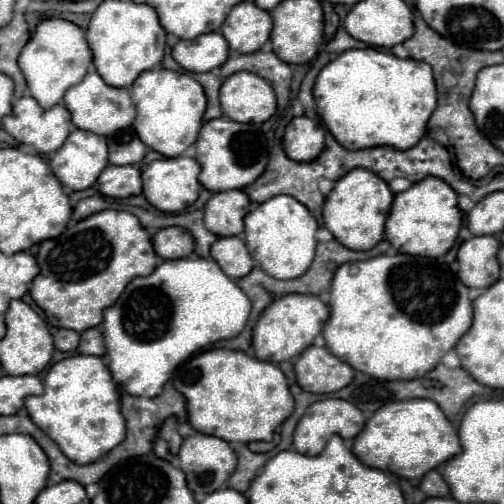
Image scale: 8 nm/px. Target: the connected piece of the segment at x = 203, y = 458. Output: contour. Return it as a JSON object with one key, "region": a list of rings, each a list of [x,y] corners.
{"region":[[[196,433],[184,439],[180,453],[180,469],[186,473],[190,491],[212,493],[220,489],[236,469],[236,453],[218,437]]]}

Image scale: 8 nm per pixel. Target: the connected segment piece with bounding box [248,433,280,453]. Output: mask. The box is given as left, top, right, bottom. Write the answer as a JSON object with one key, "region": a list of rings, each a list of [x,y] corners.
{"region":[[[276,433],[276,435],[274,435],[274,441],[270,441],[270,443],[258,441],[258,443],[250,443],[248,447],[250,447],[250,451],[254,451],[254,453],[268,453],[268,451],[274,449],[278,443],[280,443],[280,435]]]}

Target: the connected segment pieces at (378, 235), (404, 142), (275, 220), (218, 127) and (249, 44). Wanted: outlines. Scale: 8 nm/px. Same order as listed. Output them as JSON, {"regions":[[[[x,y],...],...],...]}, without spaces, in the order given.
{"regions":[[[[352,169],[342,179],[336,181],[332,193],[326,197],[322,217],[326,229],[334,235],[338,243],[354,251],[368,251],[378,241],[384,239],[384,223],[390,213],[394,193],[388,183],[384,183],[376,173],[368,169]]],[[[350,49],[330,61],[316,77],[314,99],[318,115],[322,117],[334,139],[346,149],[368,149],[368,147],[394,147],[400,151],[412,149],[424,135],[428,119],[438,107],[436,83],[432,67],[416,59],[400,59],[390,51],[378,49]]],[[[276,195],[246,215],[244,241],[252,247],[252,259],[274,279],[296,279],[308,271],[316,251],[318,223],[310,211],[290,195]]],[[[230,119],[206,121],[200,129],[194,147],[196,147],[196,161],[202,167],[198,181],[212,193],[228,189],[244,189],[246,185],[256,181],[256,177],[266,169],[268,163],[264,133],[252,123],[236,123]]],[[[242,1],[228,13],[222,25],[222,35],[232,53],[254,53],[268,41],[270,29],[270,15],[264,9],[258,9],[252,1]]]]}

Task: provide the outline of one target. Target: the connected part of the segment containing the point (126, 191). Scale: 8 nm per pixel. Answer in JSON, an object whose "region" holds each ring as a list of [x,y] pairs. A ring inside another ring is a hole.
{"region":[[[108,165],[98,177],[98,185],[102,195],[116,199],[126,199],[142,193],[140,171],[134,165],[124,165],[124,167]]]}

